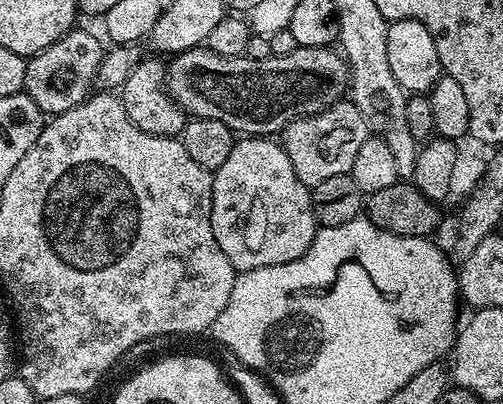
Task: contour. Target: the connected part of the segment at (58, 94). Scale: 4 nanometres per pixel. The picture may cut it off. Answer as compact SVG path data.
M74 27L62 39L50 43L40 53L27 58L26 83L24 92L45 115L55 115L62 111L70 111L70 107L78 107L93 92L94 78L106 52L100 46L101 38L87 33L81 27Z

